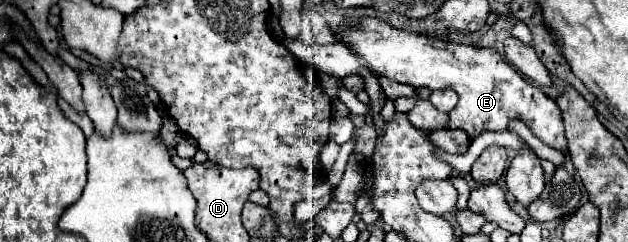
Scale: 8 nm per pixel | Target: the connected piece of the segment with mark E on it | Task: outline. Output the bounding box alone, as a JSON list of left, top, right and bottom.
[341,17,567,151]

